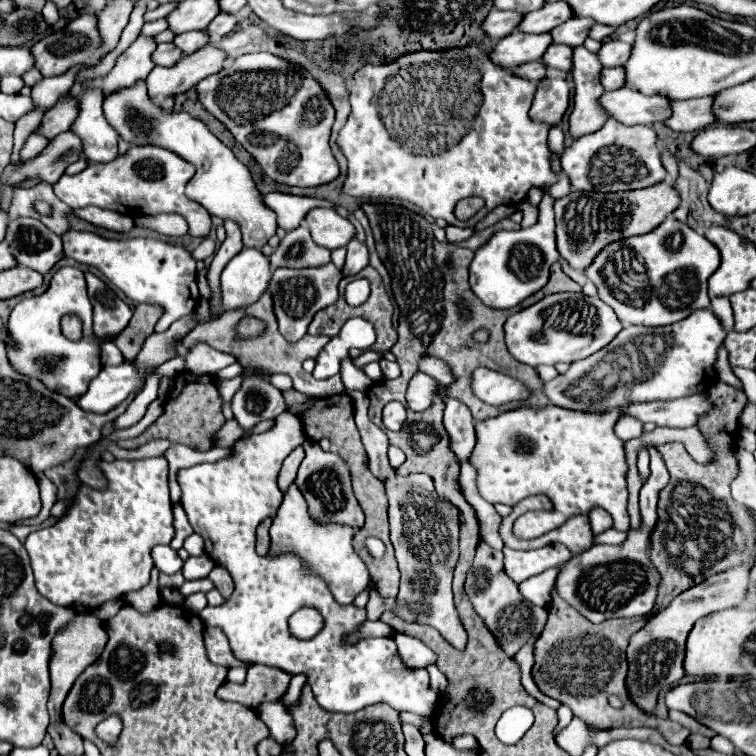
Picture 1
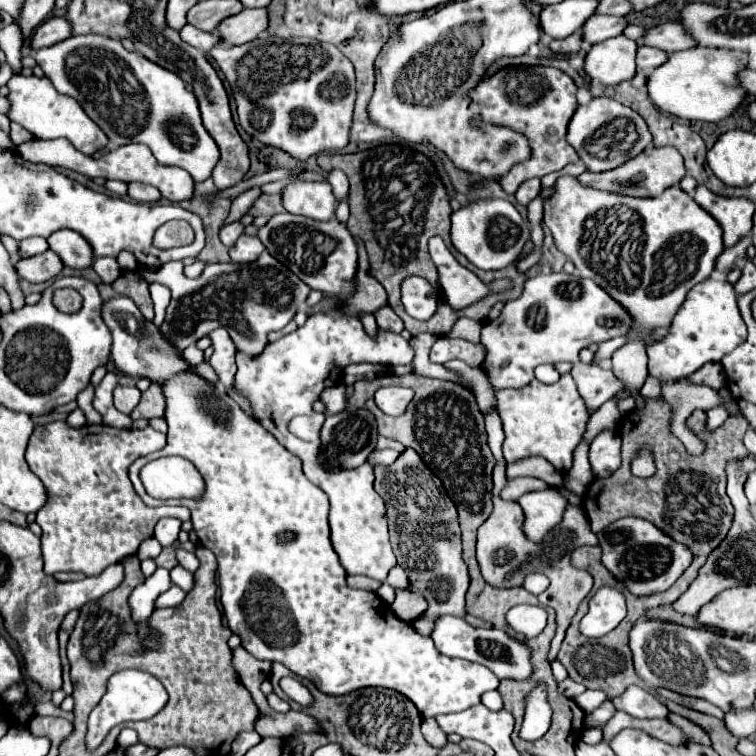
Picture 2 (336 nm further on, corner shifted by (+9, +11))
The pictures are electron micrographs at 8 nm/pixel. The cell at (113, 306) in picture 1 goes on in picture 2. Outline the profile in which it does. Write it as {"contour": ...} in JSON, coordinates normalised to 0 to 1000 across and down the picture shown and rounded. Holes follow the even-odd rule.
{"contour":[[[152,393],[139,398],[136,422],[149,443],[147,470],[155,491],[171,499],[194,499],[200,507],[213,507],[218,520],[218,557],[224,562],[221,589],[213,597],[181,607],[171,618],[173,639],[197,671],[245,668],[253,673],[255,700],[266,721],[282,729],[287,737],[292,800],[303,832],[321,845],[319,853],[335,869],[358,877],[374,877],[390,893],[409,898],[425,917],[433,919],[456,919],[478,909],[522,911],[544,925],[560,948],[612,940],[636,930],[636,919],[642,914],[660,909],[660,898],[652,888],[642,885],[642,880],[583,866],[567,843],[554,840],[544,824],[525,819],[512,798],[507,803],[507,795],[499,790],[499,784],[464,779],[459,774],[459,758],[446,742],[446,731],[435,713],[435,660],[403,631],[398,607],[372,591],[369,583],[345,562],[340,562],[340,557],[329,552],[295,515],[290,522],[287,512],[276,509],[269,499],[261,499],[255,485],[239,472],[239,464],[221,451],[202,425],[194,425],[187,417],[171,393]],[[216,602],[247,604],[263,620],[274,642],[266,663],[208,663],[192,652],[184,623],[192,610],[202,610],[202,604]],[[374,705],[388,705],[388,713],[377,716],[372,710]]]}

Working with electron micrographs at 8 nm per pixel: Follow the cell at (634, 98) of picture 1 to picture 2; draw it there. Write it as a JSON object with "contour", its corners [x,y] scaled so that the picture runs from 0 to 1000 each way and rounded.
{"contour":[[[919,62],[885,73],[885,81],[869,89],[856,107],[861,134],[880,149],[901,157],[954,160],[970,152],[988,128],[978,110],[978,94],[988,91],[988,73],[967,65]]]}

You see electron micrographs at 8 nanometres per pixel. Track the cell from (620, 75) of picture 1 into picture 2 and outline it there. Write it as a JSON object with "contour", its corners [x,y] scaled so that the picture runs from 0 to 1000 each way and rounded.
{"contour":[[[848,60],[843,66],[841,85],[843,94],[851,95],[858,101],[872,86],[877,86],[882,81],[882,70],[869,65],[869,62],[858,62],[858,60]]]}

